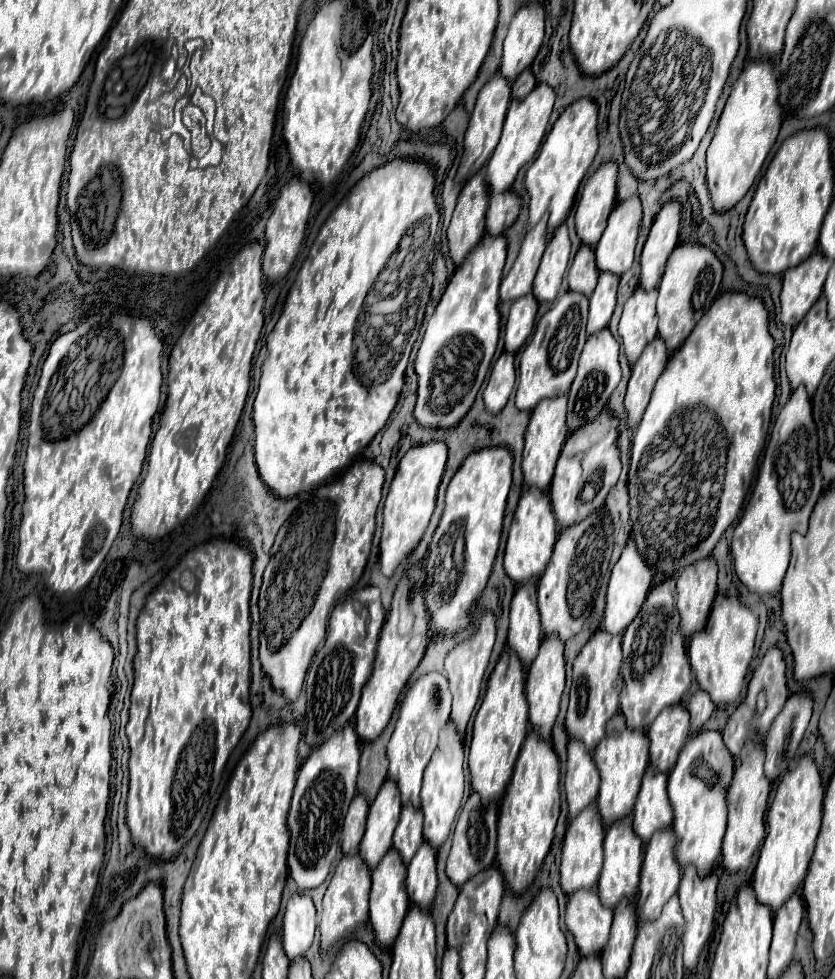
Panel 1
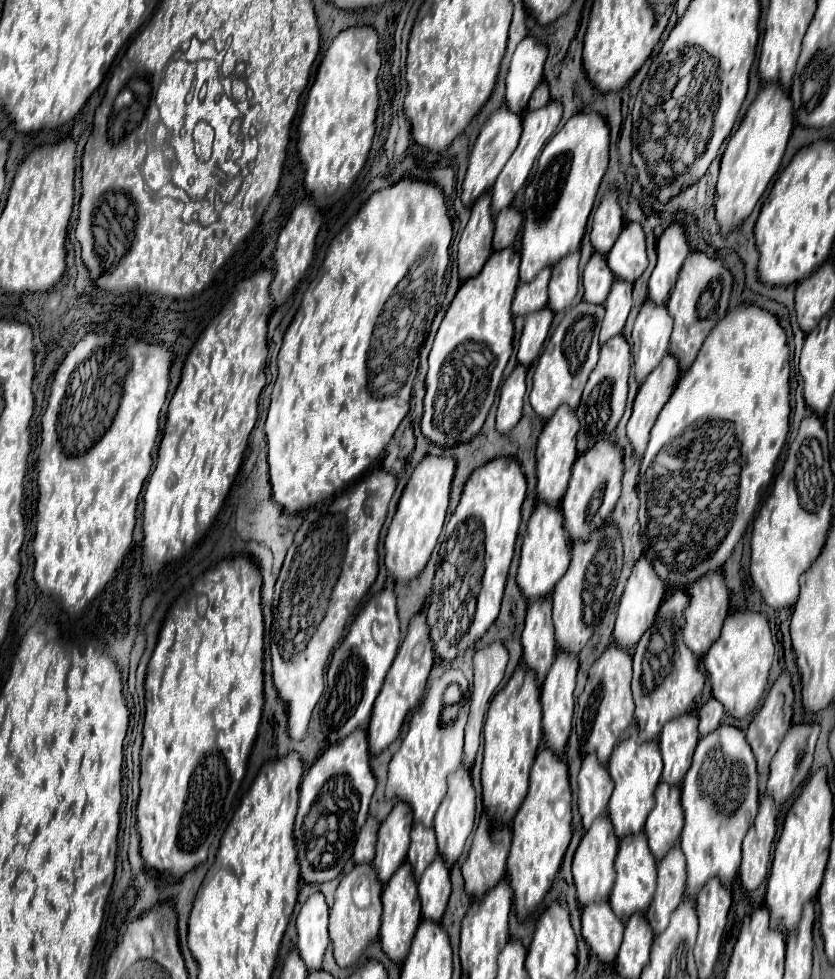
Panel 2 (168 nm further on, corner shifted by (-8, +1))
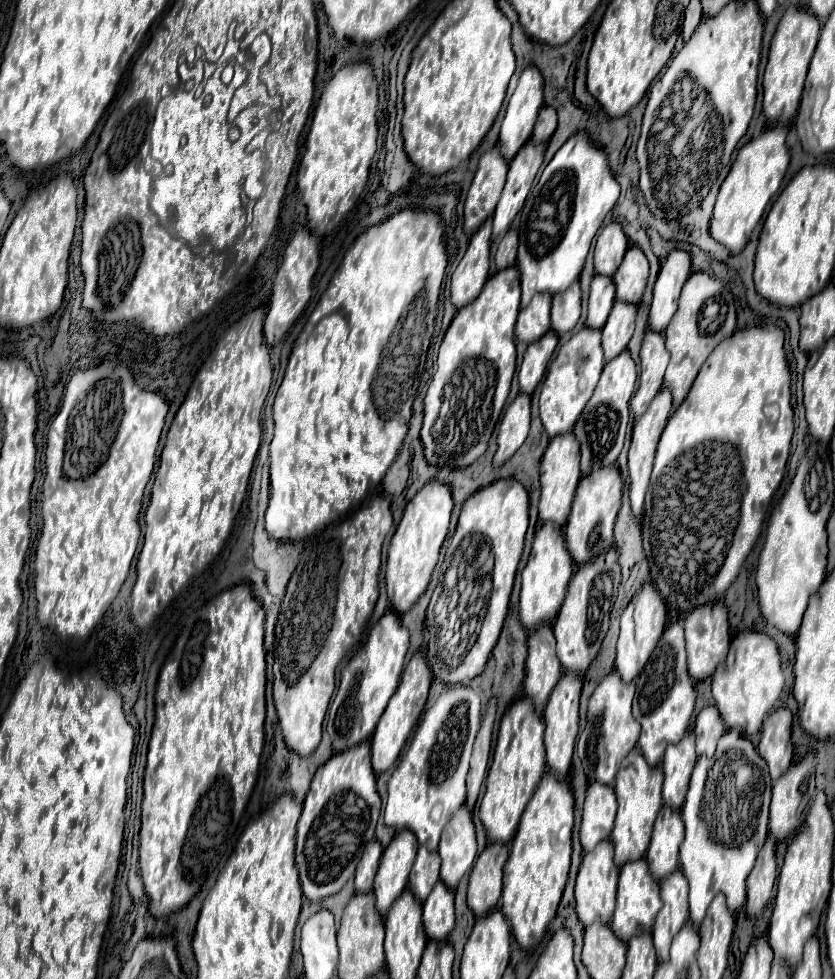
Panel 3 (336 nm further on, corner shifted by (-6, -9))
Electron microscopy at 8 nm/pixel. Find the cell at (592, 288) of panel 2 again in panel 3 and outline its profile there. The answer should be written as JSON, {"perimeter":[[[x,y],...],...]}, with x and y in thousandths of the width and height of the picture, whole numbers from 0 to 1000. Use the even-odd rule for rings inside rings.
{"perimeter":[[[711,281],[704,303],[704,326],[702,326],[704,334],[714,334],[714,336],[723,334],[731,316],[735,312],[735,297],[738,293],[733,289],[733,283]]]}

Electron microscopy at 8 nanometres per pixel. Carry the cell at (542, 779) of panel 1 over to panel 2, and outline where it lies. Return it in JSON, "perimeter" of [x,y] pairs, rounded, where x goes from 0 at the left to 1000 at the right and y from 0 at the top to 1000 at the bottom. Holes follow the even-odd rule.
{"perimeter":[[[649,765],[635,788],[635,806],[613,839],[613,867],[608,873],[606,896],[616,910],[616,924],[623,941],[649,922],[668,894],[675,871],[685,857],[685,808],[680,783],[659,765]]]}

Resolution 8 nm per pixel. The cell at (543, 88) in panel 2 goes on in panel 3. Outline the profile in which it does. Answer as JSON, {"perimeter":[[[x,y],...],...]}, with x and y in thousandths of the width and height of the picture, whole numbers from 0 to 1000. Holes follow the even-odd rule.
{"perimeter":[[[649,109],[647,115],[644,115],[644,124],[642,124],[642,130],[640,130],[640,142],[647,146],[647,144],[654,144],[661,140],[666,132],[666,111],[663,109]]]}

